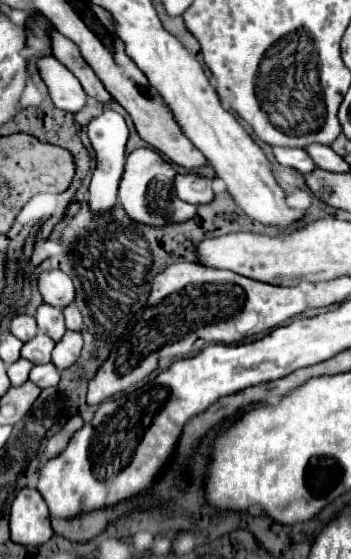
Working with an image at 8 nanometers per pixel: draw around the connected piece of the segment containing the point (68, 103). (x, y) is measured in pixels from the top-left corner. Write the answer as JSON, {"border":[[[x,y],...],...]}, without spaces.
{"border":[[[44,57],[38,61],[38,69],[58,109],[78,113],[88,105],[88,95],[80,81],[58,59]]]}

